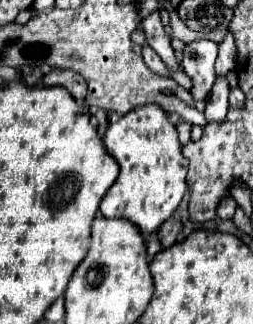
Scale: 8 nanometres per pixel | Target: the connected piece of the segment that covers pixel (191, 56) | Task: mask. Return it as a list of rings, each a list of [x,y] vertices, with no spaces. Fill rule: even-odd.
[[[201,39],[187,45],[183,55],[183,69],[193,79],[191,95],[195,101],[207,99],[215,81],[217,43]]]

